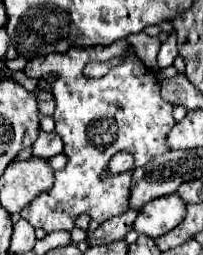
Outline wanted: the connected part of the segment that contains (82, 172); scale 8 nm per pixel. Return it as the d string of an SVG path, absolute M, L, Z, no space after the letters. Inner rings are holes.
M127 41L111 43L109 47L73 47L65 55L45 55L31 59L25 67L27 77L39 79L45 73L55 71L59 77L51 85L55 97L55 131L63 137L63 153L69 157L63 171L55 171L55 185L43 191L21 217L33 227L41 227L45 233L51 231L71 231L75 219L87 213L93 221L103 223L109 217L121 215L129 209L129 187L131 171L103 177L111 157L119 151L127 151L135 157L135 167L143 167L161 153L169 151L165 147L167 131L173 129L175 119L171 115L173 105L165 103L159 95L159 81L137 57L127 57ZM113 57L123 59L103 77L87 77L83 73L85 65L91 61L107 63Z

